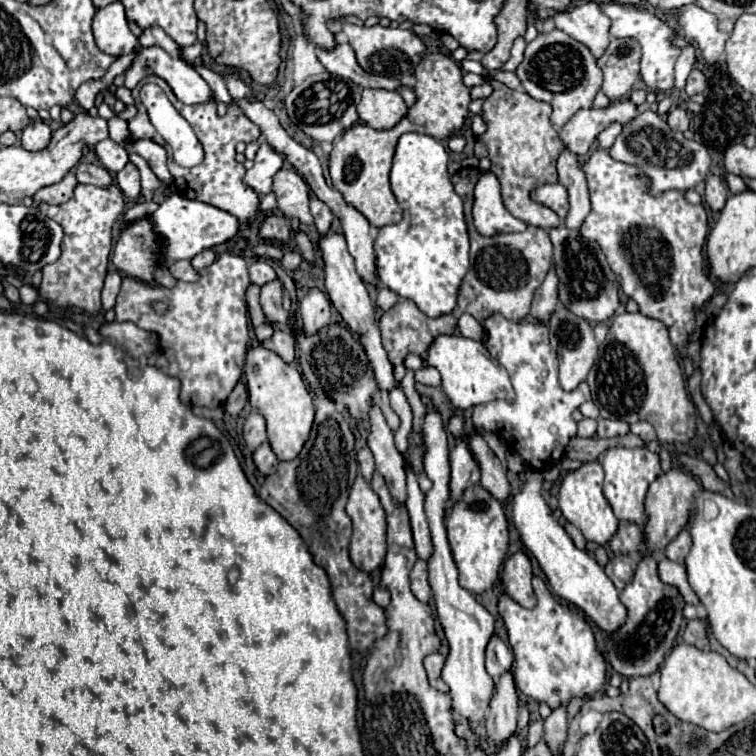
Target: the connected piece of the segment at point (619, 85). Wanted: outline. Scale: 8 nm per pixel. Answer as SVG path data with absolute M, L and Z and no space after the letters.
M613 38L607 52L597 60L603 70L603 86L601 92L611 100L619 100L625 96L635 80L639 78L639 58L641 48L631 38Z

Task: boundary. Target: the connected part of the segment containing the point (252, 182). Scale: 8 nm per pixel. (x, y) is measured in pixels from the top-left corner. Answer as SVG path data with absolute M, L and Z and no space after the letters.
M261 142L261 148L253 162L253 168L249 168L245 174L245 186L253 188L259 196L265 196L271 192L271 178L283 166L283 156L275 152L269 144Z

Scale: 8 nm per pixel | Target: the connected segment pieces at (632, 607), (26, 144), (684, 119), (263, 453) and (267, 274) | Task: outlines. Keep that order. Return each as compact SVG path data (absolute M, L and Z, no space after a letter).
M645 556L639 562L633 582L619 594L619 598L627 606L629 616L623 628L605 638L607 662L615 672L619 672L625 678L651 676L653 672L657 672L659 664L665 660L675 642L675 636L683 620L685 602L675 586L663 584L659 580L657 560L653 556Z
M33 120L29 126L23 130L21 136L21 146L29 152L39 152L45 150L45 146L51 142L51 128L43 120Z
M673 106L667 114L667 122L671 126L671 130L677 130L677 132L685 132L689 128L689 116L683 108L679 106Z
M263 442L255 452L253 452L253 462L255 462L255 466L259 468L259 472L261 474L271 474L273 470L275 470L275 466L277 466L277 456L273 454L273 450L271 450L271 446L269 446L269 442Z
M257 260L249 266L249 276L251 276L251 282L257 284L257 286L263 286L265 282L271 282L271 280L277 280L277 274L275 270L265 262L265 260Z

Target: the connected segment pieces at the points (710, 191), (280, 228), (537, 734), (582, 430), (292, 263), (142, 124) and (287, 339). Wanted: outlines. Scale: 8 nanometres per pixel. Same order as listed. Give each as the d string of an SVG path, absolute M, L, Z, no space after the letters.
M711 174L707 178L707 182L705 182L705 202L715 212L719 212L725 206L725 202L727 202L727 186L725 186L721 176Z
M265 218L259 228L261 238L275 240L275 242L289 242L289 226L285 218Z
M541 720L539 722L531 722L529 724L529 736L527 736L529 746L535 746L541 738L543 738L543 722Z
M583 418L583 420L579 422L579 432L577 432L577 436L581 436L581 438L591 438L591 436L595 434L595 430L597 430L597 420Z
M295 251L288 252L287 254L284 254L282 260L281 260L281 265L286 269L290 271L296 270L303 258L297 254Z
M139 86L133 90L133 98L135 98L135 106L137 106L137 116L133 120L129 120L129 134L131 134L131 140L141 140L141 138L149 138L157 144L161 144L167 152L169 152L169 146L167 146L165 140L151 126L149 118L147 118L147 112L145 112L145 106L141 104L139 100Z
M275 330L269 340L263 340L259 344L265 346L267 350L279 354L287 364L291 364L295 360L295 340L293 340L293 336L289 332Z

